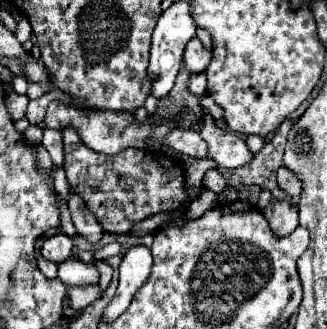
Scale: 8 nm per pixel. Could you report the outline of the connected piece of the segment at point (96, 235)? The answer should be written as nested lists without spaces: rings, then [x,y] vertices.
[[[71,193],[69,197],[69,211],[77,227],[77,233],[85,237],[89,243],[99,243],[103,237],[103,227],[97,223],[97,219],[89,213],[89,209],[83,205],[83,201],[75,193]]]

